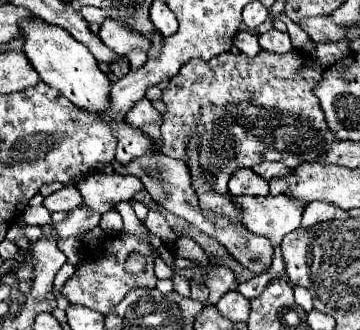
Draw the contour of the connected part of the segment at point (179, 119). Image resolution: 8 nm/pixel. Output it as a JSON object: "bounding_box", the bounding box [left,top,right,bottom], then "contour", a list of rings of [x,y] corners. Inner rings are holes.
{"bounding_box":[162,51,338,193],"contour":[[[260,51],[256,57],[244,53],[222,53],[210,61],[192,59],[184,65],[178,75],[172,77],[168,87],[162,91],[162,101],[166,105],[164,123],[162,123],[162,153],[174,159],[186,161],[186,143],[192,133],[204,141],[200,145],[200,165],[206,171],[212,171],[216,177],[214,189],[218,193],[228,191],[228,179],[238,167],[254,167],[262,161],[282,161],[286,167],[294,169],[300,163],[310,163],[326,153],[326,147],[332,141],[338,141],[336,135],[328,129],[324,111],[318,97],[312,93],[314,83],[322,79],[322,67],[308,53],[290,51],[284,55]],[[212,127],[210,143],[204,139],[206,131]]]}

